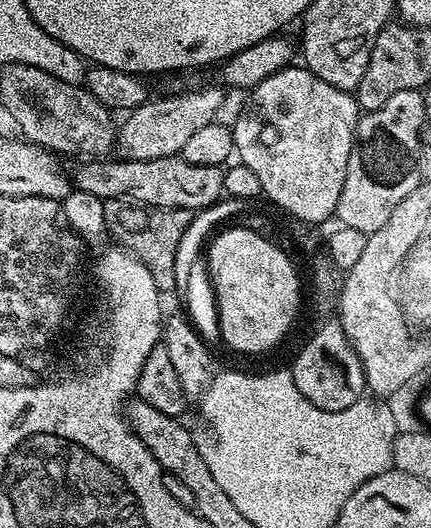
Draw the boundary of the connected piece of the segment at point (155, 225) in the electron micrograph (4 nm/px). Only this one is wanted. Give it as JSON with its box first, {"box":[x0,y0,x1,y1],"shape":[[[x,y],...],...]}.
{"box":[104,200,194,294],"shape":[[[123,200],[104,201],[104,226],[107,235],[117,240],[119,247],[127,252],[154,278],[154,286],[162,294],[177,291],[175,282],[174,260],[177,257],[178,244],[190,226],[194,217],[190,208],[151,208],[148,204]]]}

